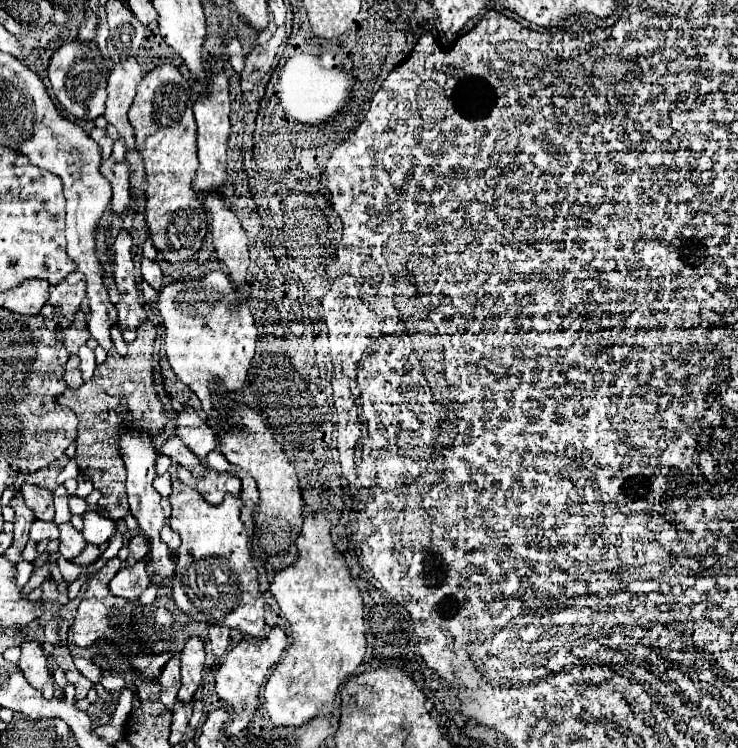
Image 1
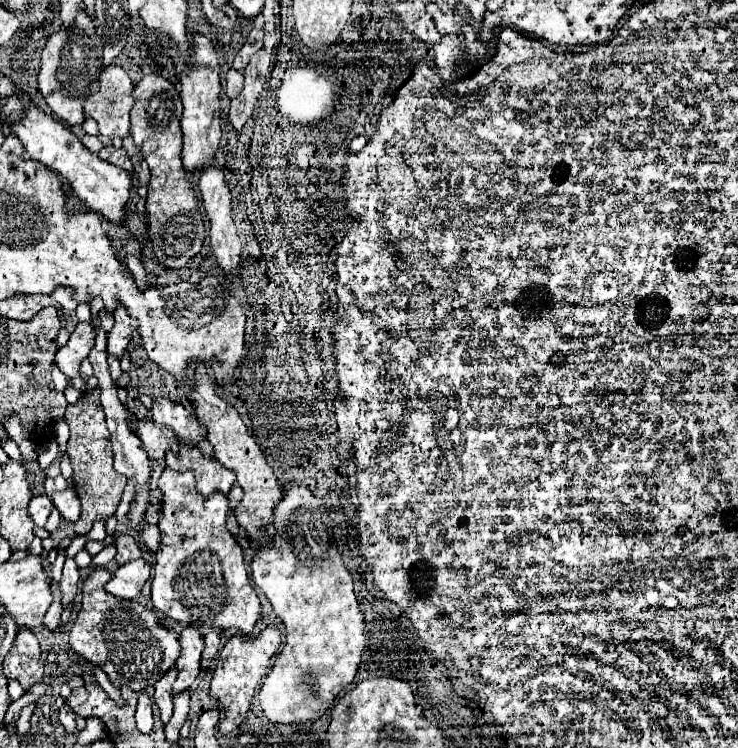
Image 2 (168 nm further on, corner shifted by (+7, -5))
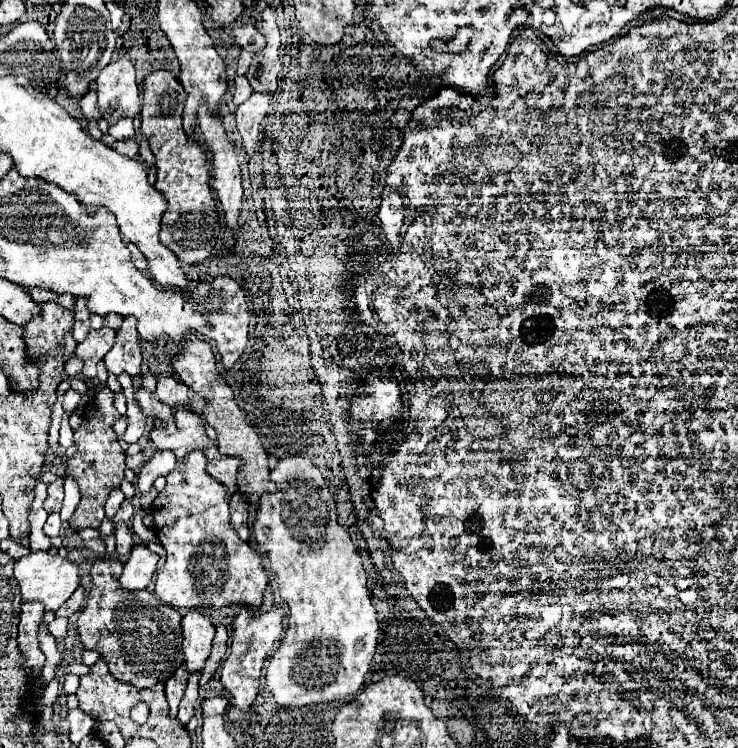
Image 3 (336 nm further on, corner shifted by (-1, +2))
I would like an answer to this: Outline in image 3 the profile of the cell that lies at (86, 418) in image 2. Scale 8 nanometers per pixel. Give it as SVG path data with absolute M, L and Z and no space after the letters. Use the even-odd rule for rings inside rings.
M109 389L97 391L89 399L89 403L85 405L83 423L75 431L77 453L71 459L67 459L67 475L77 481L79 491L81 491L81 501L77 505L77 511L69 519L69 527L73 531L85 529L85 527L99 529L99 525L105 517L105 501L107 501L109 491L119 487L121 481L125 479L125 475L123 475L123 471L125 471L125 453L121 453L121 447L115 439L117 435L111 427L113 421L117 421L117 419L119 419L119 413L113 407L113 393Z

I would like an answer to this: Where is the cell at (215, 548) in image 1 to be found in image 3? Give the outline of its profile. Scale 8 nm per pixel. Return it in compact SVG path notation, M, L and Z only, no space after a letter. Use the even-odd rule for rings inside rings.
M191 451L183 461L175 465L175 469L167 475L165 489L153 501L153 521L155 533L165 547L167 559L165 565L157 571L157 597L179 611L189 611L193 607L203 609L221 609L229 605L239 607L259 607L263 599L263 591L267 585L267 575L261 569L261 557L253 551L245 541L239 539L235 529L229 523L229 503L227 503L227 487L209 477L205 471L207 459L203 451Z

